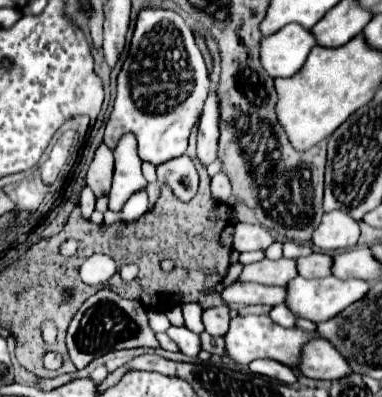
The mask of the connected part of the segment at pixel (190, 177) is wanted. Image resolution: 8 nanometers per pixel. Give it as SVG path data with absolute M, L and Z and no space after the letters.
M186 154L178 156L174 160L168 160L166 164L158 164L156 176L158 176L156 182L148 184L148 188L146 188L148 196L150 196L150 208L158 200L160 188L164 184L168 184L182 202L192 200L198 190L198 172Z

